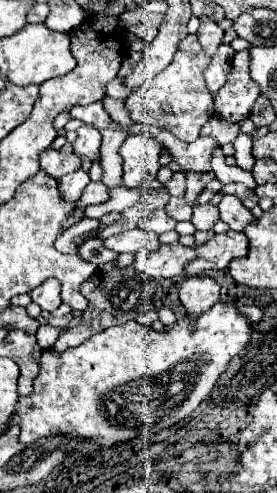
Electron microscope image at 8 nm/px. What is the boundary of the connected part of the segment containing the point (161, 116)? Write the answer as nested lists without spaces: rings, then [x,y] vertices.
[[[178,51],[174,55],[174,61],[164,71],[160,71],[148,87],[142,87],[126,97],[124,101],[126,111],[136,123],[146,123],[166,129],[180,141],[194,141],[200,135],[202,125],[214,113],[212,109],[214,101],[204,81],[204,71],[208,65],[210,65],[210,57],[204,51],[200,53]]]

